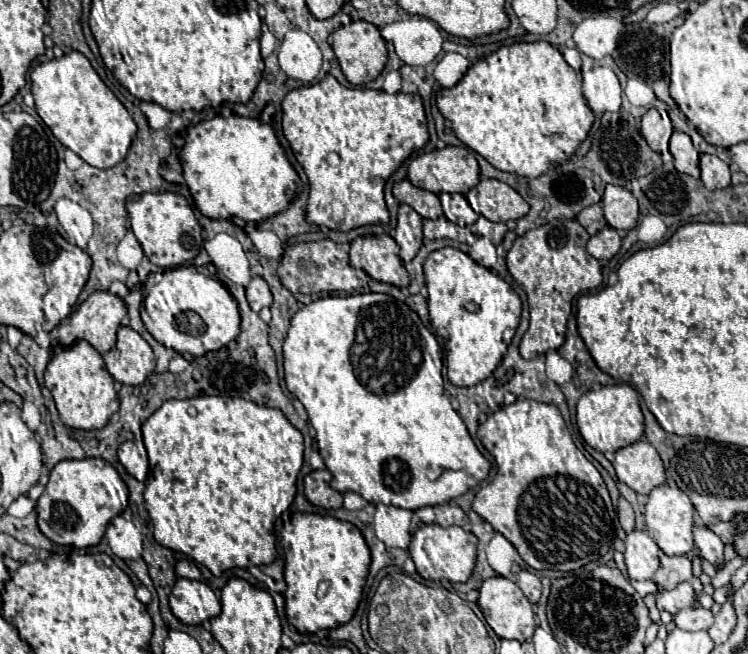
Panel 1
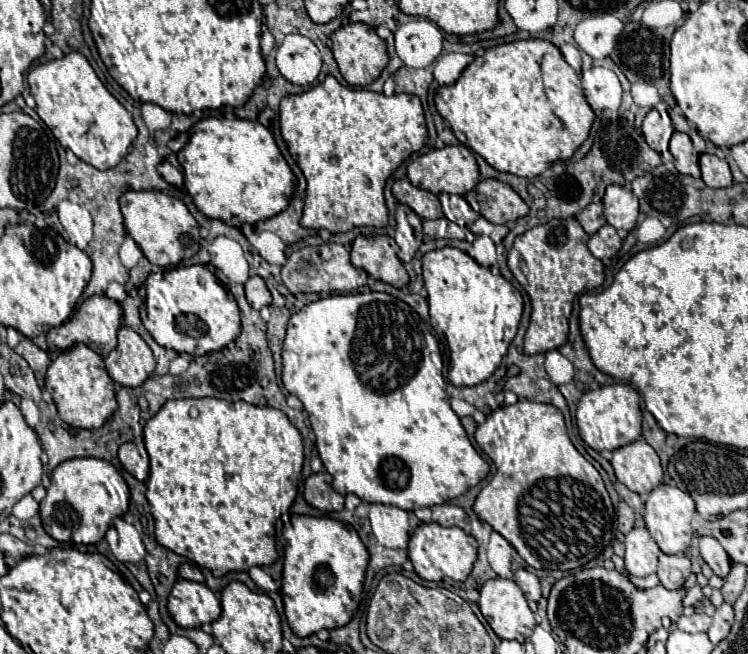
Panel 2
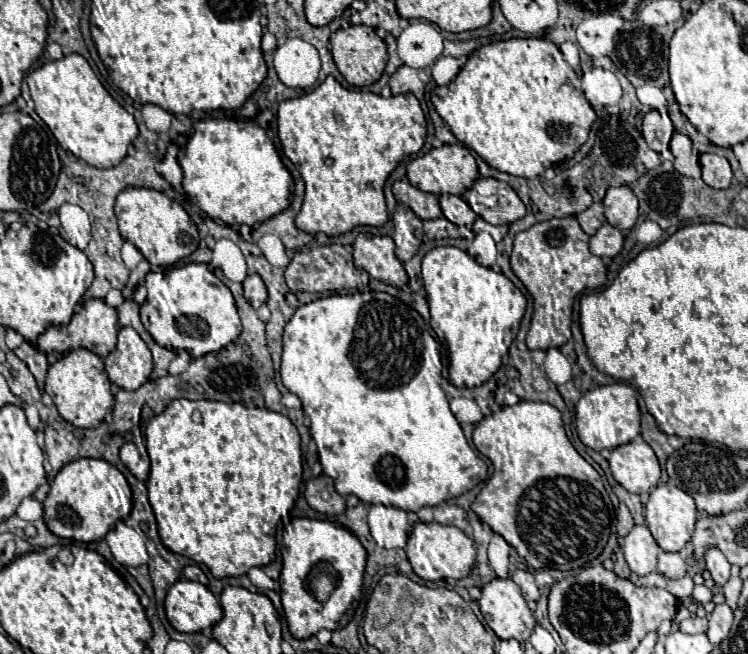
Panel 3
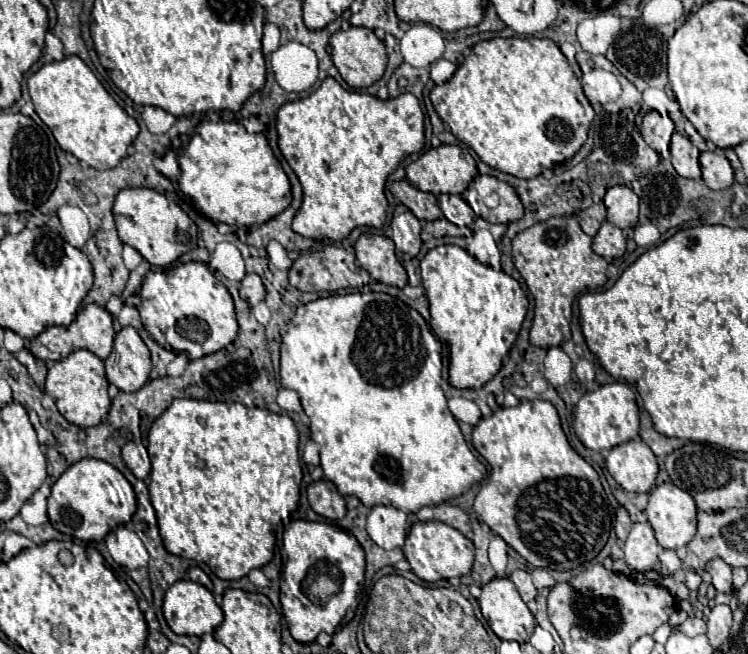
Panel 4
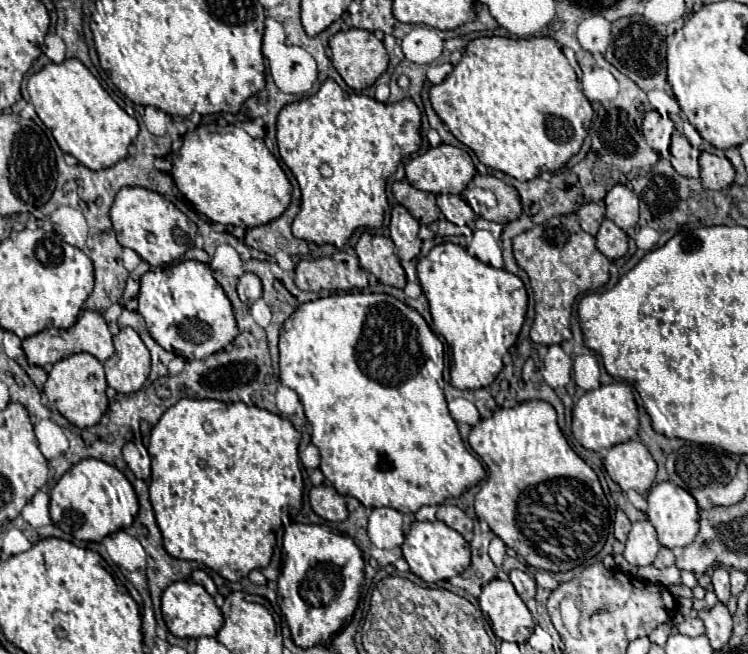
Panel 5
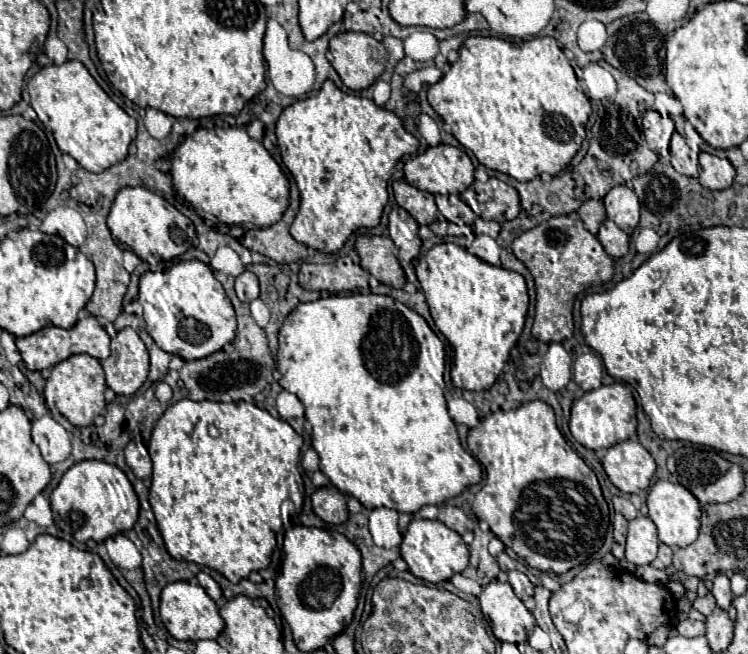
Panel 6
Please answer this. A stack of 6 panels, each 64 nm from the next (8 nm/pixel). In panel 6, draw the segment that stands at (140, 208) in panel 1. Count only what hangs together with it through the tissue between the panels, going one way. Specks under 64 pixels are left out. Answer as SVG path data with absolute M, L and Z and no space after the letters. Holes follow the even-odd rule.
M140 186L122 188L116 194L116 200L108 214L108 226L114 240L122 242L128 250L138 254L150 266L158 266L182 256L188 248L192 248L192 242L196 238L194 224L182 212L178 212L162 196Z

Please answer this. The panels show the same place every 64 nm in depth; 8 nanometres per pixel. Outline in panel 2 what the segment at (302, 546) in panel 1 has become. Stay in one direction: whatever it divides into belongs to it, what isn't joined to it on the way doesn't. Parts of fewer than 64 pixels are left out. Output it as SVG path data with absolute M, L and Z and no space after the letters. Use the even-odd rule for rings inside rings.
M298 516L290 518L290 528L284 530L284 570L282 570L282 600L290 628L298 636L310 636L318 630L334 630L350 622L360 604L362 580L368 566L368 550L358 532L344 522L328 516Z

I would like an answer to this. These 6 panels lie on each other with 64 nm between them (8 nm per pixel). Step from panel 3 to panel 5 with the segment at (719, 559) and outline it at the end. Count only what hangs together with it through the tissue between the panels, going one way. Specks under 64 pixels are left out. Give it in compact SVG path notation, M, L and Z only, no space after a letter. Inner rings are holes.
M716 566L716 568L712 568L712 572L710 572L710 576L712 576L712 586L714 586L714 592L716 592L716 596L720 598L720 602L728 602L728 598L732 596L730 594L730 574L728 574L728 570L724 568L724 566Z

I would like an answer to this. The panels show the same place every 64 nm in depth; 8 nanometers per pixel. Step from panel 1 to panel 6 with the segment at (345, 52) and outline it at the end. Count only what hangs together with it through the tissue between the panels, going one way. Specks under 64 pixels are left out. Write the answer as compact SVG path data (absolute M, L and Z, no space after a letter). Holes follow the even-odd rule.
M340 32L330 40L332 66L350 90L372 86L386 68L388 54L382 42L364 32Z

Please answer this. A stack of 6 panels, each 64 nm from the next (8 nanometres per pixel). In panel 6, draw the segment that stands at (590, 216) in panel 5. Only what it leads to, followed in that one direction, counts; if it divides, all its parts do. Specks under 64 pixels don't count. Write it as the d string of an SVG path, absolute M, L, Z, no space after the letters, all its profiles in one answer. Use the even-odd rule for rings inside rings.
M586 200L586 202L578 208L578 216L582 218L584 228L586 228L588 232L598 234L598 228L600 228L600 224L602 224L604 218L606 218L606 210L604 210L602 200Z

